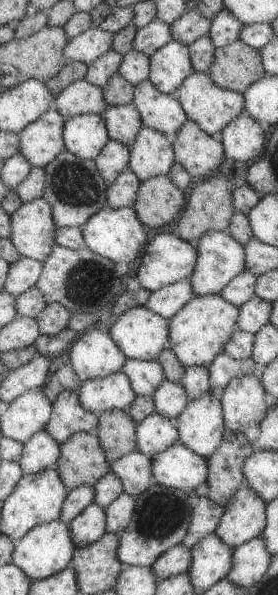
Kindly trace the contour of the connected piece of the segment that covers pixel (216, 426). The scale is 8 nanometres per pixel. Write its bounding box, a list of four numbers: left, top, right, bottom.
[174,392,225,458]

